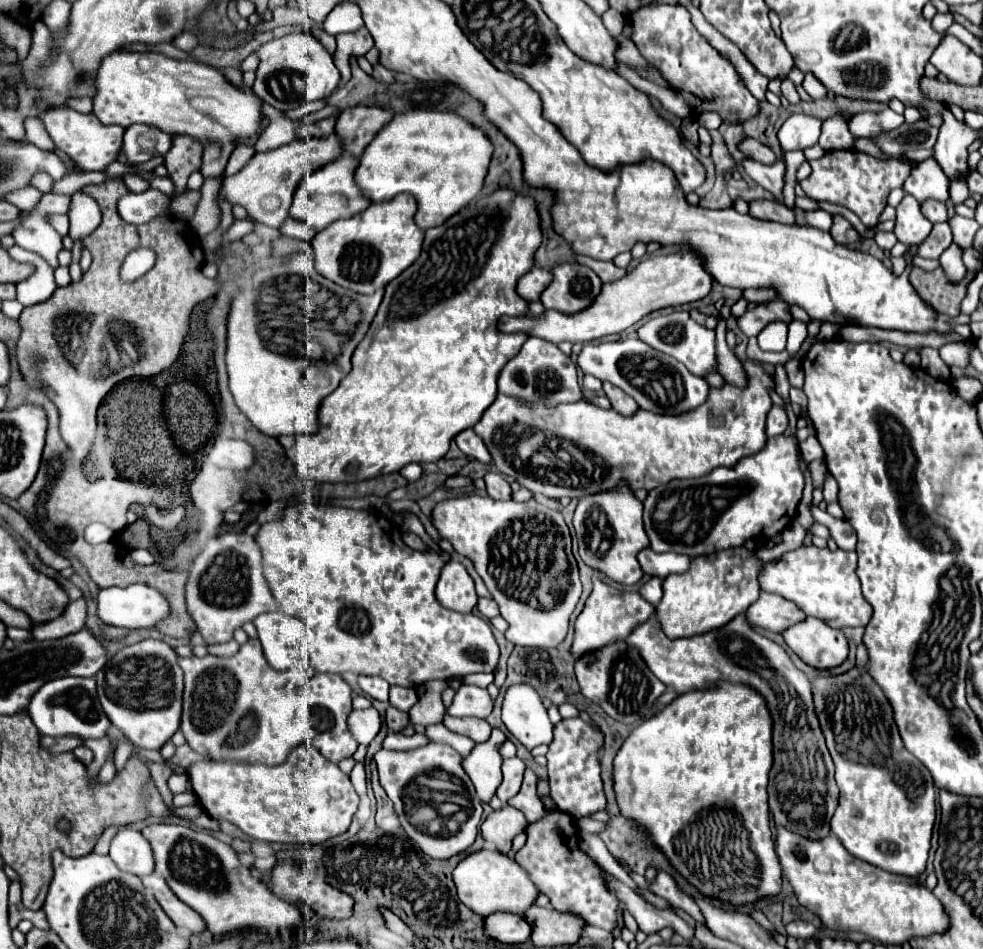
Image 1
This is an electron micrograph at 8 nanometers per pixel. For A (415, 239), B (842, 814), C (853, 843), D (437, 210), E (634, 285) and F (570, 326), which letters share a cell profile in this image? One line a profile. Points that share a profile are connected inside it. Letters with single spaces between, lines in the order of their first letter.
A
B C
D
E F

